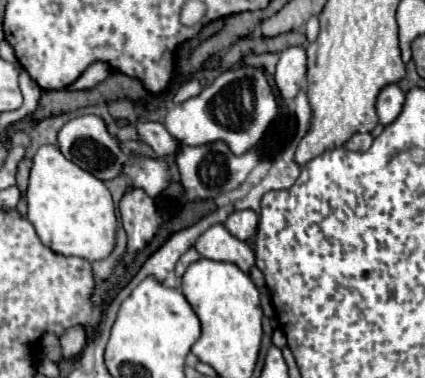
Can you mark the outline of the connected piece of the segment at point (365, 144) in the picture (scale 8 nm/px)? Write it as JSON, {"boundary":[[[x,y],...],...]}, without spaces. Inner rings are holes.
{"boundary":[[[354,134],[346,142],[346,148],[352,150],[352,152],[366,152],[372,146],[372,142],[374,142],[374,138],[370,134]]]}

